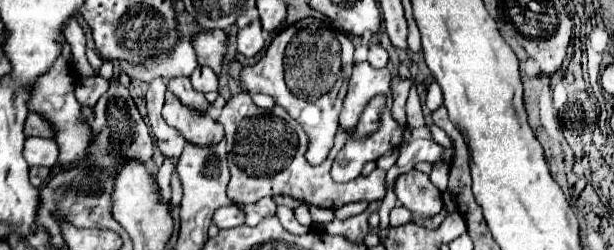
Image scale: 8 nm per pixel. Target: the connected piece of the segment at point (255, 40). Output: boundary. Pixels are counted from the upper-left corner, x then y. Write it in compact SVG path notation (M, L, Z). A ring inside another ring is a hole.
M252 21L250 25L242 27L236 35L236 41L238 41L238 51L246 57L254 57L256 53L262 51L264 47L264 37L262 37L262 25L260 21Z

